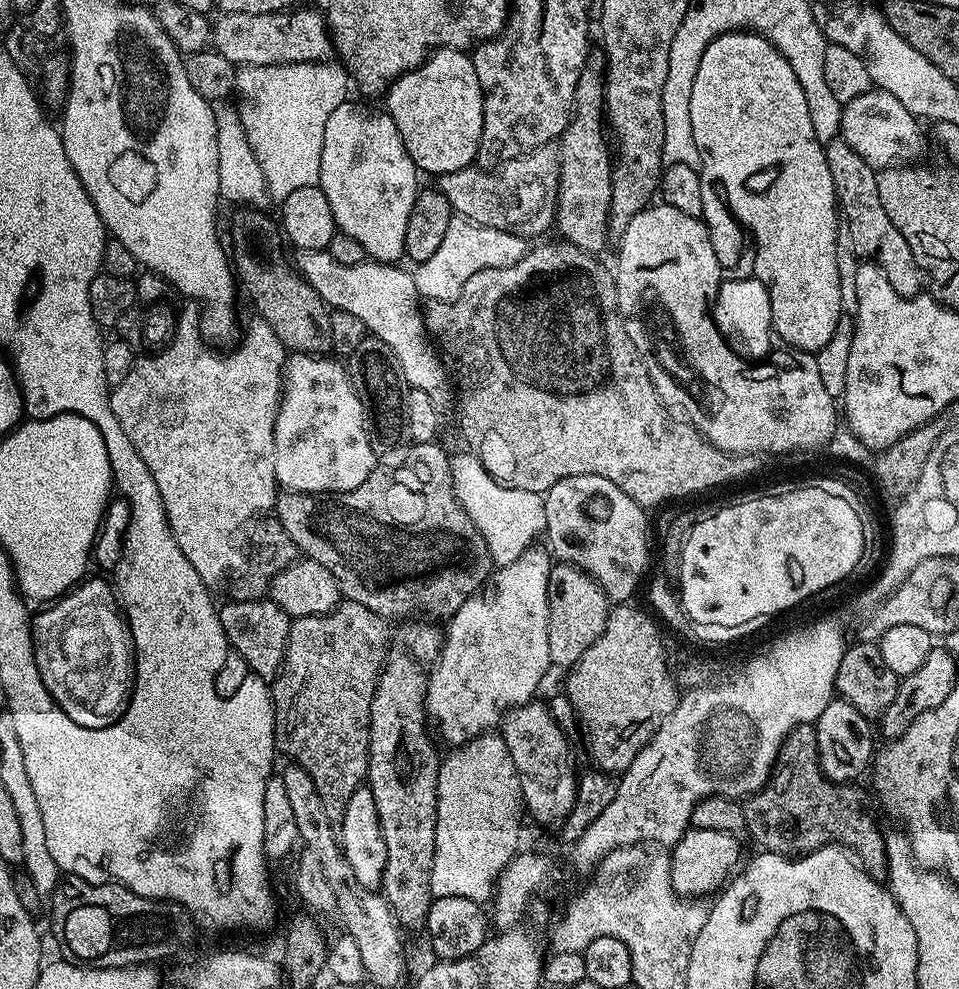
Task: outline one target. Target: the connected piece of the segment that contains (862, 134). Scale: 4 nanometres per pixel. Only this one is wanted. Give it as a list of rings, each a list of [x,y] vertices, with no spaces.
[[[870,90],[866,94],[858,94],[858,98],[841,107],[839,139],[845,140],[866,166],[883,170],[897,162],[919,161],[916,159],[924,152],[924,136],[919,126],[917,117],[912,116],[898,98],[889,92]]]

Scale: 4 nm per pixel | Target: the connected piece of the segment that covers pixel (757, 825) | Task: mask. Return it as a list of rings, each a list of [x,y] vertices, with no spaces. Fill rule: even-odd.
[[[799,724],[784,740],[783,746],[780,747],[780,752],[776,755],[776,763],[773,767],[772,775],[768,777],[768,783],[765,784],[759,792],[755,792],[752,796],[747,797],[747,799],[743,801],[742,807],[744,809],[744,827],[747,835],[752,835],[753,842],[761,844],[759,847],[765,852],[773,852],[779,856],[786,856],[789,858],[799,858],[801,856],[807,856],[809,852],[823,848],[825,844],[834,843],[843,846],[845,849],[851,850],[860,867],[863,868],[869,876],[874,877],[876,881],[883,881],[887,875],[887,852],[884,849],[885,833],[880,833],[880,828],[876,825],[875,818],[868,813],[868,808],[864,805],[863,794],[856,789],[856,786],[853,786],[851,783],[834,784],[825,777],[824,770],[820,767],[820,755],[816,753],[816,729],[812,724]]]

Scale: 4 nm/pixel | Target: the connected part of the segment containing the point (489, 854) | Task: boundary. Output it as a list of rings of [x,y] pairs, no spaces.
[[[485,734],[470,740],[465,744],[453,747],[452,753],[446,755],[440,762],[440,773],[436,779],[436,829],[434,830],[434,866],[430,874],[430,890],[433,897],[470,898],[481,902],[491,901],[496,887],[496,877],[517,855],[520,844],[520,812],[522,816],[522,797],[520,794],[520,776],[516,772],[514,762],[510,758],[510,750],[506,746],[503,735]]]

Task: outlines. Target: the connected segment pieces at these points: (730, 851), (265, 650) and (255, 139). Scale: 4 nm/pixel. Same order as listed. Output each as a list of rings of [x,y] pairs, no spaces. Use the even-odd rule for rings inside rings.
[[[689,827],[670,848],[670,882],[677,894],[685,898],[708,898],[719,893],[741,863],[740,844],[736,840],[739,839],[733,833],[724,830]]]
[[[271,598],[250,602],[229,599],[227,603],[221,603],[218,611],[222,630],[226,634],[228,643],[232,646],[232,650],[240,656],[246,668],[248,664],[249,673],[265,678],[275,677],[284,662],[290,617]]]
[[[339,63],[271,64],[241,67],[235,91],[240,92],[238,111],[246,138],[262,166],[269,197],[284,200],[302,186],[317,186],[322,166],[322,138],[326,122],[338,105],[345,103],[350,77]]]

